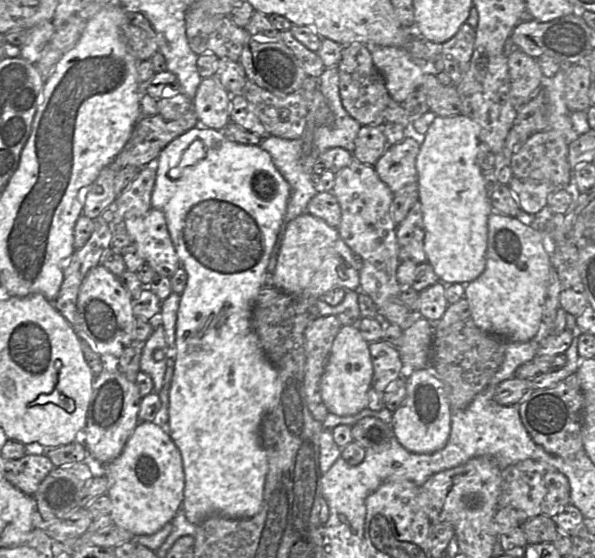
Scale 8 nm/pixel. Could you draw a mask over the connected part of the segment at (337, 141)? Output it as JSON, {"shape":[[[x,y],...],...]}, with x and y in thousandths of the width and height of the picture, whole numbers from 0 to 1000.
{"shape":[[[568,118],[548,122],[533,143],[536,159],[545,170],[561,208],[560,220],[550,226],[534,226],[526,235],[513,233],[508,246],[496,251],[452,242],[447,247],[439,249],[439,254],[434,260],[454,276],[462,299],[487,335],[482,373],[476,398],[471,405],[466,430],[472,430],[472,427],[477,425],[482,401],[487,396],[516,380],[519,360],[534,346],[534,342],[524,333],[523,314],[528,310],[526,297],[536,289],[538,278],[548,269],[563,263],[576,265],[592,274],[597,265],[597,249],[607,229],[607,222],[593,213],[575,188],[570,167]]]}

